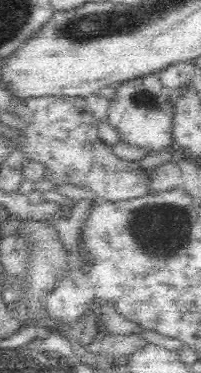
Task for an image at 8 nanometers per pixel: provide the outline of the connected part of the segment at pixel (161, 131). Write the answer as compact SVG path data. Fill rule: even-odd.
M155 74L118 86L107 112L109 124L117 132L118 141L140 148L146 153L143 157L152 157L160 153L175 154L172 136L174 115L176 115L175 104L164 95L164 87Z

